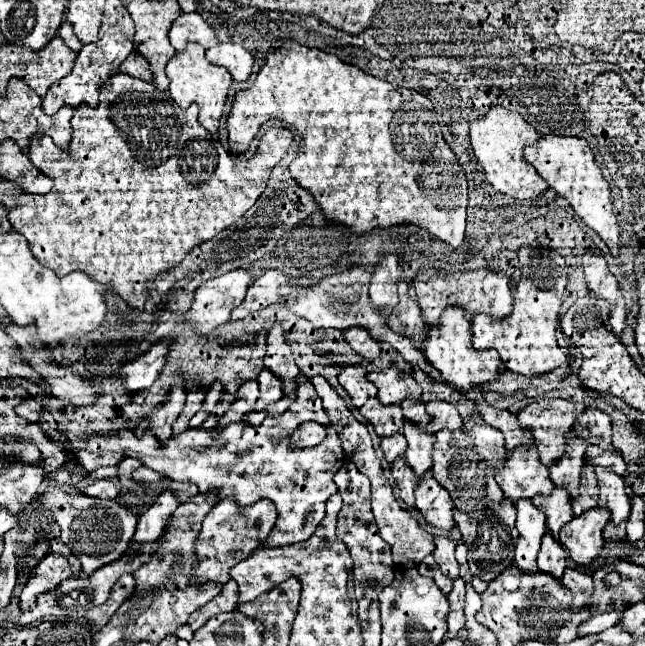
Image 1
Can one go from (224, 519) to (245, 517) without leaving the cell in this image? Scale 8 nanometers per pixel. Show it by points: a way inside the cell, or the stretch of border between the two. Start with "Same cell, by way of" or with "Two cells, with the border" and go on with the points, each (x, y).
Same cell, by way of (234, 517)

